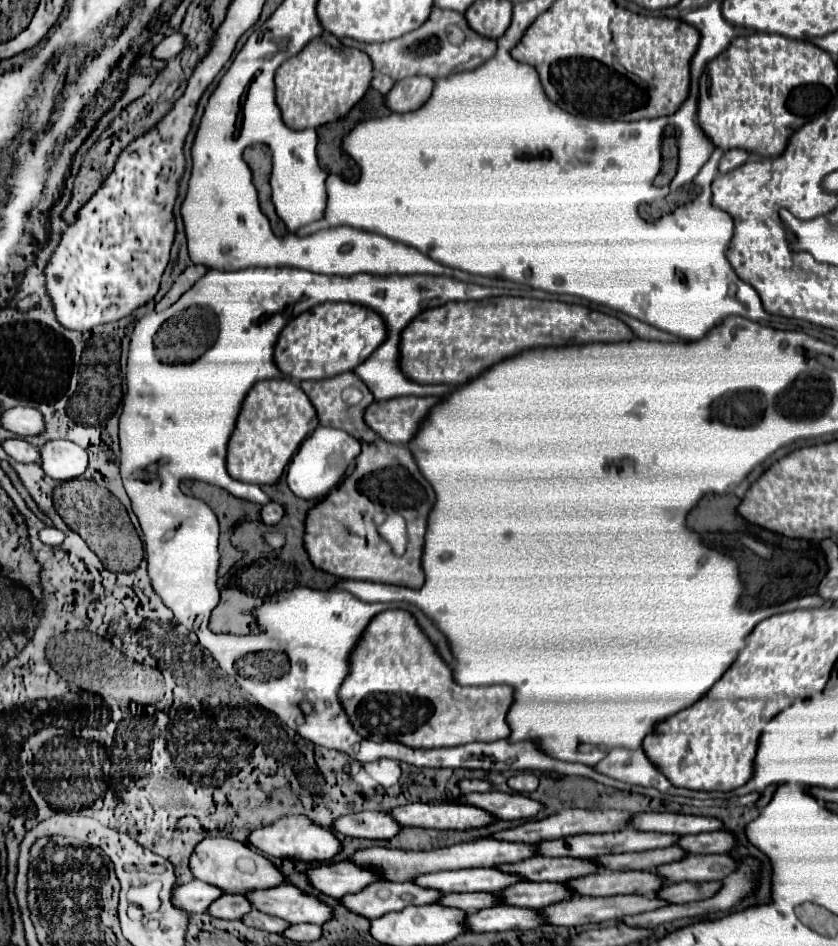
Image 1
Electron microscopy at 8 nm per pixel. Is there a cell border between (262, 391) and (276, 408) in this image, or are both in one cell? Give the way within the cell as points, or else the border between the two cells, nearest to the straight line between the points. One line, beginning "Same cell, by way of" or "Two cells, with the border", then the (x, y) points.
Same cell, by way of (265, 403)

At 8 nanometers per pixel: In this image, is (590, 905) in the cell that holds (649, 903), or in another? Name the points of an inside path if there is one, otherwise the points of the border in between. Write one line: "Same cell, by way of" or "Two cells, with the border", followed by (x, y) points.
Same cell, by way of (620, 904)

